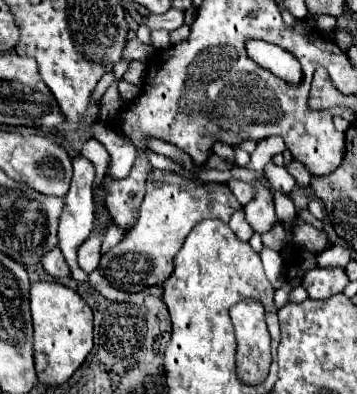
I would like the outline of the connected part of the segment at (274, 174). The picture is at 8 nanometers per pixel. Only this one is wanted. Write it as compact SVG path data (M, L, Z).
M268 162L266 164L264 174L266 174L268 182L272 184L272 188L278 190L278 192L282 192L282 194L290 194L290 190L296 184L296 180L292 178L292 174L284 166L276 166L274 162Z

